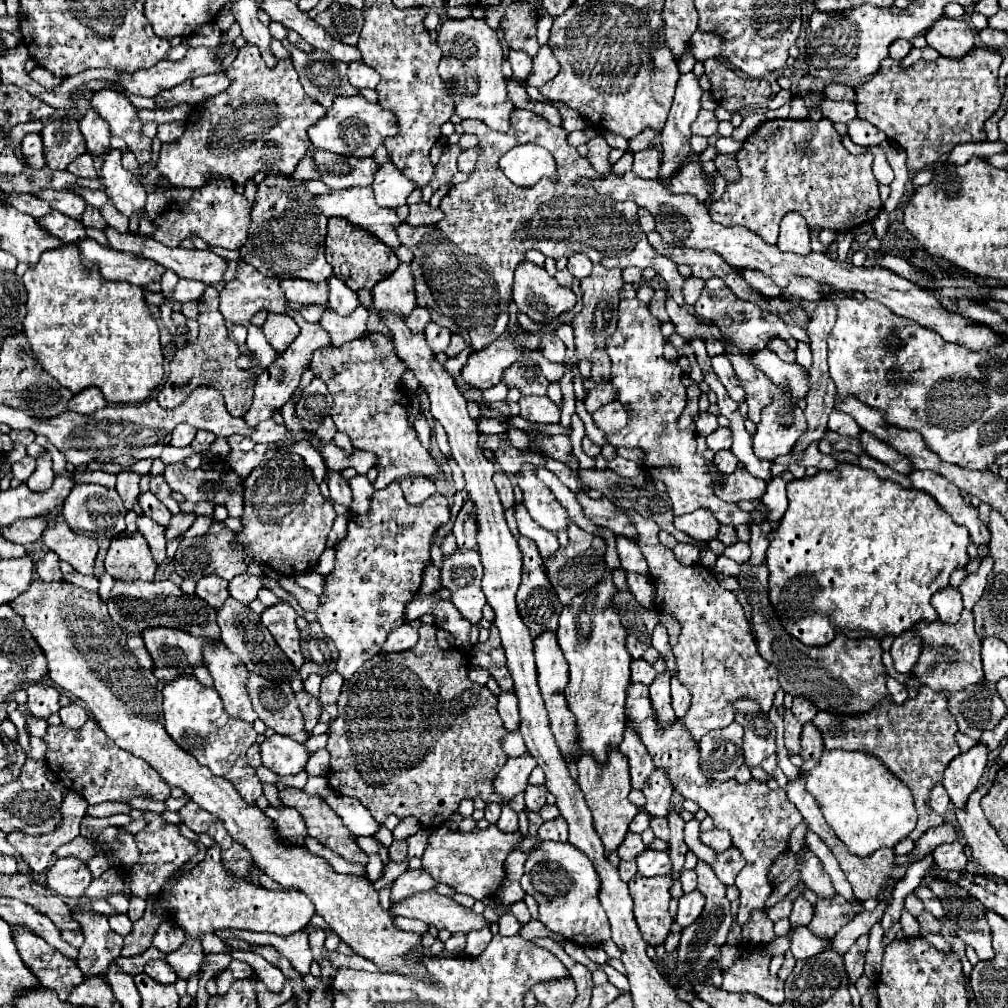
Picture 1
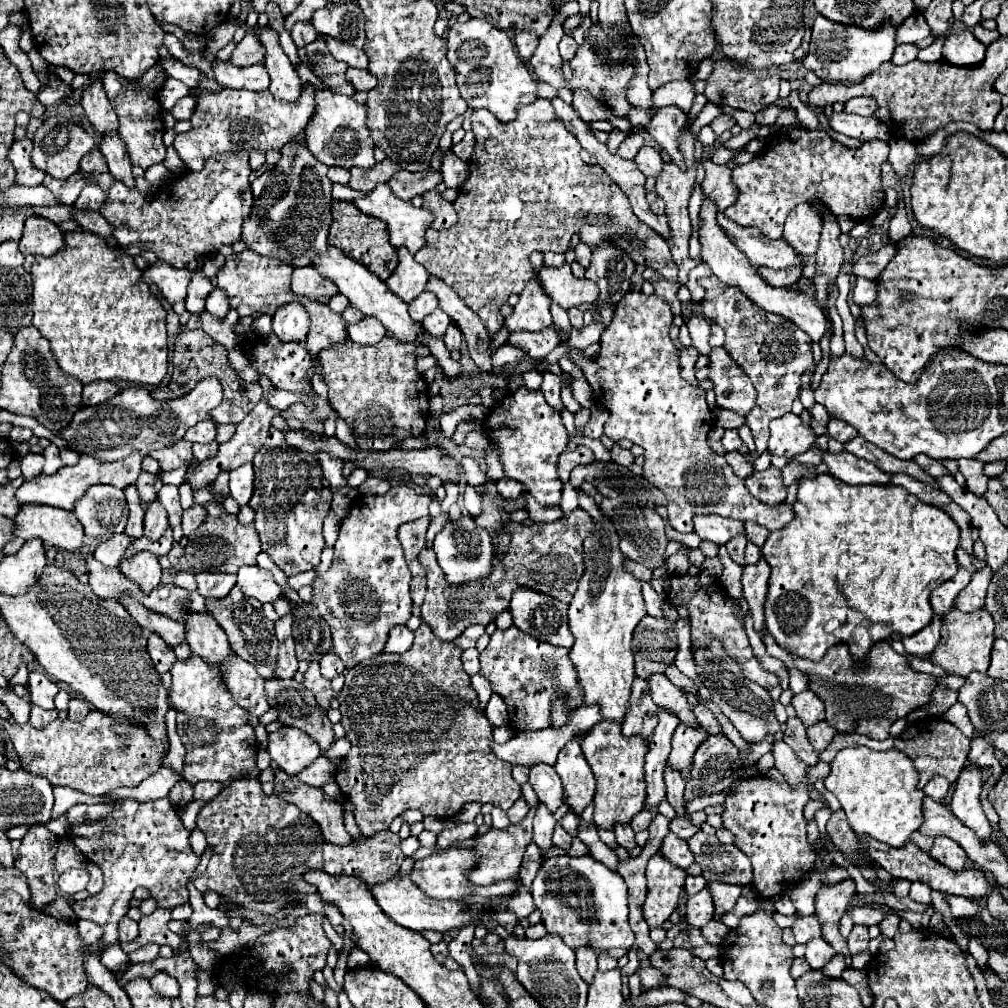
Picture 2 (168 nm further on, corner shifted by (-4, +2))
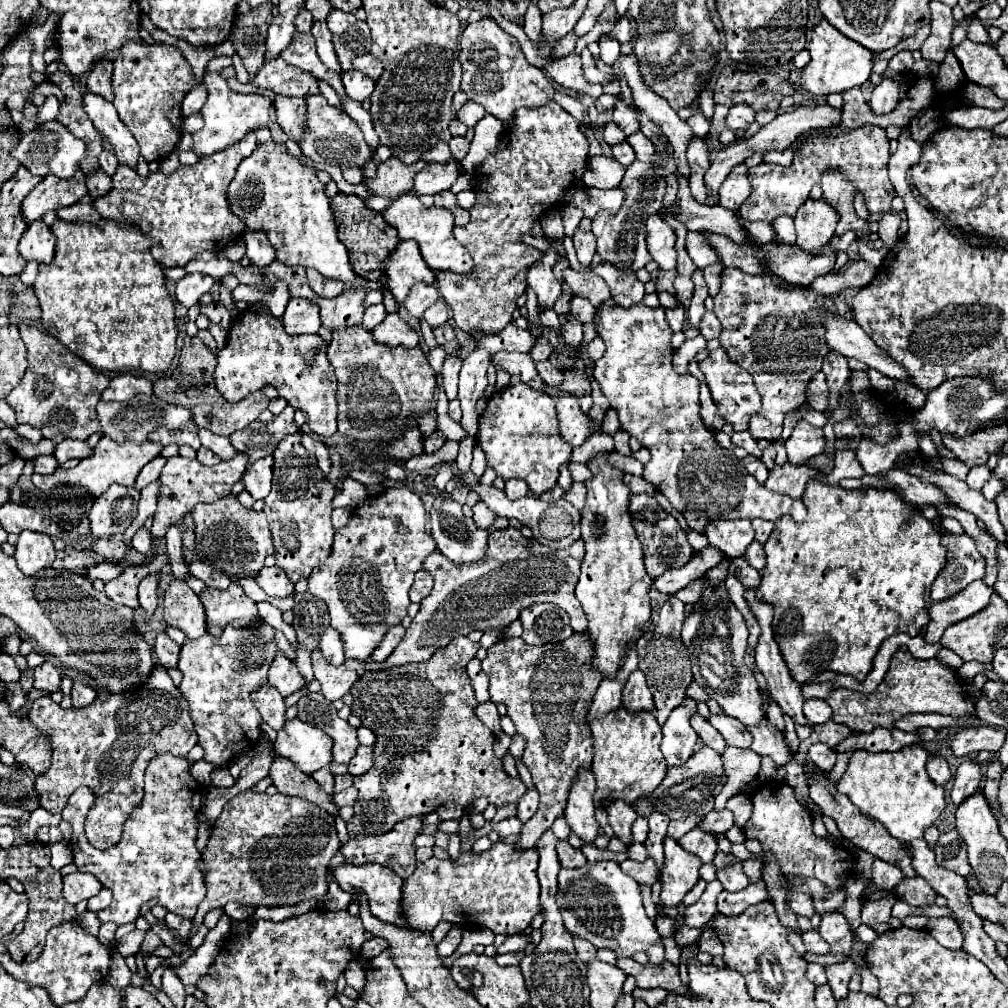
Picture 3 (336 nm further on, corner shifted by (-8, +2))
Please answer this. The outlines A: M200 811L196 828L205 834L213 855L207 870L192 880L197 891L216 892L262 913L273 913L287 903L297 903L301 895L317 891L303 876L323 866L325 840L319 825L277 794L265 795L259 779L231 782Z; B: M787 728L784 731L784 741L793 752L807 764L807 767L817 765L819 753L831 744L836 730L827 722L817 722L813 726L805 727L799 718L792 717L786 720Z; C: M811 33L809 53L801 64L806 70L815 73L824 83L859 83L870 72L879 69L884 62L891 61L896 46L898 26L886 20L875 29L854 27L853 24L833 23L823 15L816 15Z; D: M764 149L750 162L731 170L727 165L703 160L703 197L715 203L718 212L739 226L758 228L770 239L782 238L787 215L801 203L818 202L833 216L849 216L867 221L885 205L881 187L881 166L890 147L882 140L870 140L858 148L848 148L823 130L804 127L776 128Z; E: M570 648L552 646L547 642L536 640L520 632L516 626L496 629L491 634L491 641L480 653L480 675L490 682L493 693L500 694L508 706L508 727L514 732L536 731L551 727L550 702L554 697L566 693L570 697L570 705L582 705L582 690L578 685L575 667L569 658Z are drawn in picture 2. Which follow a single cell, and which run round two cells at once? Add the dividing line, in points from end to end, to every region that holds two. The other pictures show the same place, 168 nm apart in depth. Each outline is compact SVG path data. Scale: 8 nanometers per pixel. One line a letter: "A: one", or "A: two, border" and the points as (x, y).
A: one
B: two, border (807, 727), (805, 731), (808, 741), (818, 753)
C: one
D: two, border (732, 170), (730, 172), (730, 180), (736, 190), (735, 198), (721, 212)
E: one

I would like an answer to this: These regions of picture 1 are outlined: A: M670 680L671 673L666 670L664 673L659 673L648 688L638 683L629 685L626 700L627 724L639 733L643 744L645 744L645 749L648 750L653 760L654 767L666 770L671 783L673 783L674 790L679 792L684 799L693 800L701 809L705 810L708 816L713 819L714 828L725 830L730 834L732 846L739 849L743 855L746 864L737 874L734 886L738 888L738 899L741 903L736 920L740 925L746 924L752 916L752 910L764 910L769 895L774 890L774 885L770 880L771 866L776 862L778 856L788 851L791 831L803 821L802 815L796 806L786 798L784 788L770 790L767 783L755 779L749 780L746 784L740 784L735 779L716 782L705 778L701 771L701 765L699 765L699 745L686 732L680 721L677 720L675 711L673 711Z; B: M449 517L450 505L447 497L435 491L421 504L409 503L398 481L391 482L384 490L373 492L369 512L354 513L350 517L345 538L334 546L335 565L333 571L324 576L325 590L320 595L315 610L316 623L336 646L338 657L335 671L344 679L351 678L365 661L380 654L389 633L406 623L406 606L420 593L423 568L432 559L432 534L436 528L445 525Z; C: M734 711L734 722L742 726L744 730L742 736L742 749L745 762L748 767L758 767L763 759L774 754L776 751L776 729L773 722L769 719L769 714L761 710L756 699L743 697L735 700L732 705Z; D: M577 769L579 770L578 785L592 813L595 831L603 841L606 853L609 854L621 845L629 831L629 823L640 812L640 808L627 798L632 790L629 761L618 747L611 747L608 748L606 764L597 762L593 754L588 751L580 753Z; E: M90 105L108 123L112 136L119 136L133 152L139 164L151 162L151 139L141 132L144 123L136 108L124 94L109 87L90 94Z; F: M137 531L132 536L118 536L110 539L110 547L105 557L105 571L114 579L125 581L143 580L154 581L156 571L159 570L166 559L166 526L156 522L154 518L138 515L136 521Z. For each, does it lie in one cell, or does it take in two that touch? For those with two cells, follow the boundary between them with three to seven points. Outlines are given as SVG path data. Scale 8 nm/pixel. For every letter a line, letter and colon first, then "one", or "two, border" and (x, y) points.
A: two, border (648, 688), (650, 705), (656, 717), (656, 728), (664, 730), (676, 720)
B: one
C: one
D: one
E: one
F: two, border (137, 530), (147, 543), (150, 554), (160, 566)

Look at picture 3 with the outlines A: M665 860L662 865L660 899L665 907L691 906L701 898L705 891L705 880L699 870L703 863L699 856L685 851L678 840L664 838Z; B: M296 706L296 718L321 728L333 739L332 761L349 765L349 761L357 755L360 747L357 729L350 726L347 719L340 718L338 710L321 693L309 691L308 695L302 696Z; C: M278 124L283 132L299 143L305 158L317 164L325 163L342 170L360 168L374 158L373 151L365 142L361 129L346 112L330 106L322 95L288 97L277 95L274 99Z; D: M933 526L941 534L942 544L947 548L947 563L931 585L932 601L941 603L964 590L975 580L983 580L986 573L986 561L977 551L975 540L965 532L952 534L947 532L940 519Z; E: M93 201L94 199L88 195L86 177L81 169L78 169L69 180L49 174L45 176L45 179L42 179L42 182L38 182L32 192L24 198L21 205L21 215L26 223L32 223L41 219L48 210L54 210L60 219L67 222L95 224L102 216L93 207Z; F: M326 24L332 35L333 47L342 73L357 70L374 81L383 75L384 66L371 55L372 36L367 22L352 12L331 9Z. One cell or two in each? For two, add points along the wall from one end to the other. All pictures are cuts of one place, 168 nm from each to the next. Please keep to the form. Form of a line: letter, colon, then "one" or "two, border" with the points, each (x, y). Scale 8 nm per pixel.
A: two, border (700, 879), (684, 896), (682, 902)
B: one
C: two, border (304, 97), (305, 119), (303, 122), (303, 134), (299, 143)
D: one
E: two, border (87, 195), (83, 195), (74, 203), (59, 207), (56, 211)
F: two, border (369, 53), (357, 55), (352, 60), (353, 68)

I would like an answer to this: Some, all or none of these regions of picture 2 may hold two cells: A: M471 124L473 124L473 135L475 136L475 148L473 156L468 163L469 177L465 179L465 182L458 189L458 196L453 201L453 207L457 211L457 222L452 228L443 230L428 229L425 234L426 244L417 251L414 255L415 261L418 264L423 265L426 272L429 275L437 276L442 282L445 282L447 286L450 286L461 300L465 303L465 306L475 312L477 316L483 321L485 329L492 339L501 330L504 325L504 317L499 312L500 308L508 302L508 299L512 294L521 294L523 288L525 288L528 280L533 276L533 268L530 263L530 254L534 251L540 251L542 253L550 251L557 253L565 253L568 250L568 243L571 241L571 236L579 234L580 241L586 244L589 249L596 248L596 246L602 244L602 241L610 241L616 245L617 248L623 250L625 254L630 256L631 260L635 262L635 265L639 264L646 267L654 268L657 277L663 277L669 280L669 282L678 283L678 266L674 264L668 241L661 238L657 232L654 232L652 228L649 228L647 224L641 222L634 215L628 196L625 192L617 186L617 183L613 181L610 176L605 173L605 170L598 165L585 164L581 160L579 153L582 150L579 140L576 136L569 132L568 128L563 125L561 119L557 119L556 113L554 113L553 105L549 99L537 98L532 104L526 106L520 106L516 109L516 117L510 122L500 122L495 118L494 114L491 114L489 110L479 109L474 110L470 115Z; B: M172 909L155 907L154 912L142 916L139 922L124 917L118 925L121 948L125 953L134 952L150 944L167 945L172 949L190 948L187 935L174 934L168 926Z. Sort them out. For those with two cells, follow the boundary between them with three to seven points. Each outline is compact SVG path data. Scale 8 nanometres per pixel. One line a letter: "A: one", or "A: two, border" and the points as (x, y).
A: one
B: two, border (138, 922), (136, 937), (120, 942)

